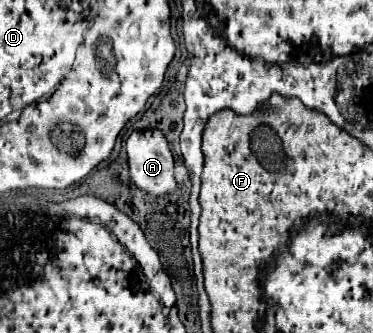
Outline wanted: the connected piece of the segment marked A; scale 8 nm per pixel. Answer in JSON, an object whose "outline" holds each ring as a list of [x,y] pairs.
{"outline":[[[144,129],[144,131],[134,131],[126,139],[126,151],[128,151],[128,165],[130,165],[130,177],[136,187],[146,191],[148,195],[162,197],[166,193],[176,191],[176,181],[174,181],[174,157],[170,151],[170,145],[162,131],[158,129]]]}

